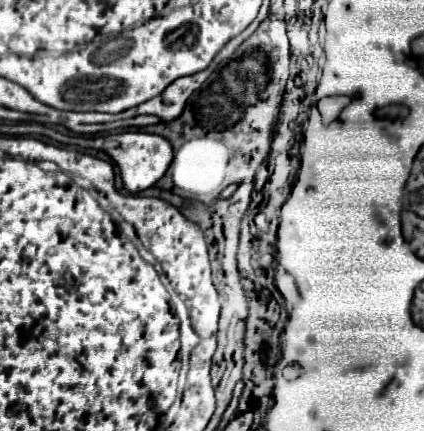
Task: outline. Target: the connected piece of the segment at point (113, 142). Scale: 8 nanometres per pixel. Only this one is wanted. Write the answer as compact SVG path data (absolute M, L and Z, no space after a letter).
M140 131L104 137L104 153L108 153L116 161L120 175L122 175L122 185L130 193L140 193L152 187L166 173L172 161L172 147L164 137L140 133Z

